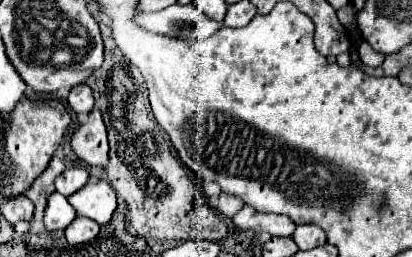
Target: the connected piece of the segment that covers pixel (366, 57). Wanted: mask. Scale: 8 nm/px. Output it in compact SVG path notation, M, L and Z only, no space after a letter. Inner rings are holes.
M360 42L360 46L358 46L358 56L360 56L362 64L372 66L372 68L376 68L376 66L380 66L380 64L384 62L384 54L376 52L368 42Z

